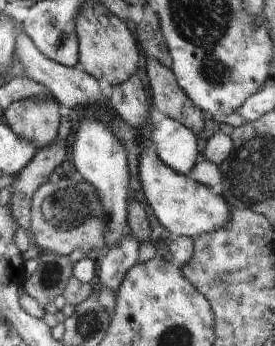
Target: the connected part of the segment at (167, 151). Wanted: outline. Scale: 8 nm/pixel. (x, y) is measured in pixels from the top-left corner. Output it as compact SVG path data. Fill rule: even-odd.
M171 117L152 124L151 141L156 143L157 156L174 171L187 175L196 165L198 144L196 136Z

